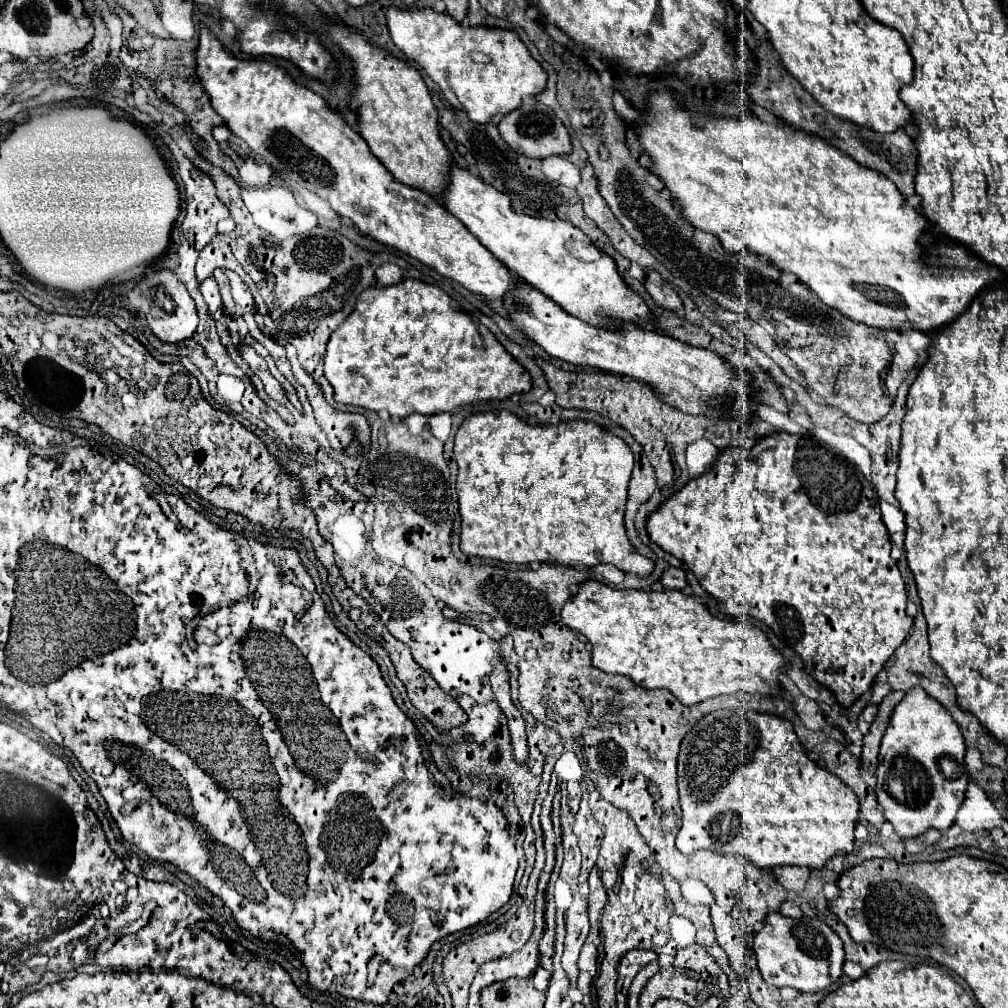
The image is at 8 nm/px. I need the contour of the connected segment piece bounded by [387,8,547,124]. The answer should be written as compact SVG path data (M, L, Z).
M401 8L387 10L387 28L391 40L407 60L419 64L443 90L451 106L467 112L473 122L487 124L495 114L509 114L519 108L525 96L535 96L545 90L545 70L531 58L513 30L465 26L449 14Z

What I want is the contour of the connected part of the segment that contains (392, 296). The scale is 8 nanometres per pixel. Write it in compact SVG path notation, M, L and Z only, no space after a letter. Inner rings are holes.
M401 280L399 284L393 286L371 286L367 290L363 290L363 294L359 294L357 302L355 302L355 310L345 318L345 322L331 334L329 344L327 344L327 354L325 354L325 376L331 382L333 390L335 390L335 400L339 404L349 404L349 406L361 406L373 412L381 412L385 410L393 420L403 420L409 414L439 414L439 412L451 412L455 408L461 408L465 404L471 404L475 400L503 400L509 398L511 394L519 394L519 392L529 392L531 390L531 376L529 372L509 354L505 352L505 348L499 344L499 340L491 334L491 330L483 324L475 324L471 320L469 314L457 310L457 304L453 298L449 298L439 286L433 284L425 284L421 280Z

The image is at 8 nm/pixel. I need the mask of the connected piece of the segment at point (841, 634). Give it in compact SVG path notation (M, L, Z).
M775 432L775 434L755 442L755 446L747 452L747 458L749 460L739 462L739 468L735 468L735 460L733 460L733 462L725 462L721 466L721 472L717 472L717 468L713 466L713 470L707 472L705 476L693 478L683 490L679 490L679 494L669 498L657 512L653 512L649 516L649 520L647 520L649 536L665 552L673 554L683 564L687 564L687 568L697 576L701 588L705 592L709 592L721 604L721 610L725 614L751 616L751 618L765 622L783 644L787 644L791 650L795 650L799 654L799 658L803 660L805 672L811 674L825 688L829 688L843 708L849 708L863 692L867 692L871 688L879 670L895 654L895 650L903 644L909 628L913 626L911 616L907 616L907 612L905 612L905 606L907 606L905 582L901 578L897 562L891 558L891 542L889 542L885 526L881 522L877 494L873 492L871 484L865 480L865 476L853 464L849 464L847 460L837 456L827 446L823 446L823 444L819 446L815 440L811 440L811 436Z

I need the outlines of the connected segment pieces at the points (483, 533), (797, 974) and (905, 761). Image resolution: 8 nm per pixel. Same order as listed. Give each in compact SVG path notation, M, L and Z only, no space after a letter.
M509 410L501 412L481 412L473 414L467 420L461 422L457 434L455 434L455 460L459 466L457 474L457 498L459 498L459 514L461 514L461 552L467 556L485 556L495 558L501 562L513 562L513 564L531 564L531 562L545 562L545 564L565 564L565 566L597 566L597 564L613 564L623 572L631 572L637 576L647 576L653 570L653 562L645 556L641 556L633 544L627 538L625 530L625 504L627 504L627 486L631 480L633 470L633 454L629 446L613 436L611 432L603 430L595 422L587 420L567 420L559 424L529 424L521 418L517 418Z
M771 912L767 914L763 928L755 934L753 948L763 980L777 988L797 984L791 988L799 992L817 992L831 986L843 974L845 952L841 938L817 918L787 918L779 912Z
M913 688L895 706L877 762L877 802L895 832L907 840L929 828L947 830L967 788L965 742L951 714L921 688Z

